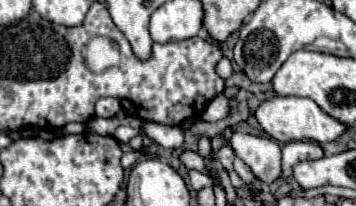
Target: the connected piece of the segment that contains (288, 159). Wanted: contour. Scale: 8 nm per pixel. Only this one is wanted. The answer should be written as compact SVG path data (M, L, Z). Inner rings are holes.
M292 141L282 147L282 167L284 175L292 175L292 167L298 161L306 159L320 159L324 155L324 149L316 141Z

